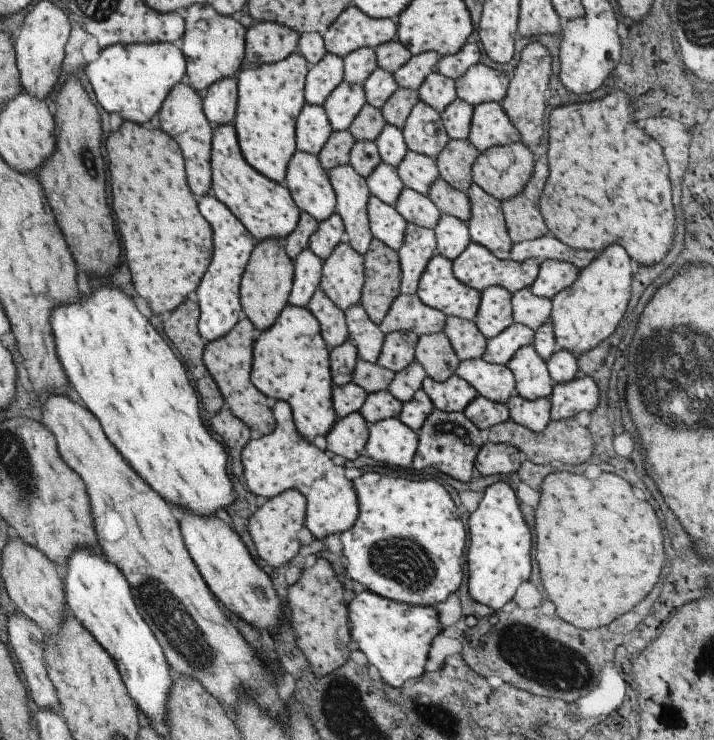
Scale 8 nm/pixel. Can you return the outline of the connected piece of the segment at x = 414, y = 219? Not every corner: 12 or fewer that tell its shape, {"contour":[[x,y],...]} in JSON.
{"contour":[[402,189],[394,208],[408,223],[433,229],[441,217],[428,195]]}

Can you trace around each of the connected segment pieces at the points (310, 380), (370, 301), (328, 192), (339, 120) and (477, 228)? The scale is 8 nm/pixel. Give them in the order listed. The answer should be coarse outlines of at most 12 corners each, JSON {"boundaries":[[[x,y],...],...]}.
{"boundaries":[[[308,307],[258,332],[252,384],[311,443],[338,419],[329,351]],[[373,238],[360,304],[379,325],[400,294],[399,254]],[[297,150],[284,186],[318,222],[337,198],[318,155]],[[343,80],[324,101],[334,131],[367,103],[363,84]],[[474,182],[471,240],[500,260],[512,242],[501,202]]]}

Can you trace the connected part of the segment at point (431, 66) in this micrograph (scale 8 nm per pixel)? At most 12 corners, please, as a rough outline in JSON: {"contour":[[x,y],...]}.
{"contour":[[436,51],[412,55],[393,75],[397,86],[418,90],[436,70]]}

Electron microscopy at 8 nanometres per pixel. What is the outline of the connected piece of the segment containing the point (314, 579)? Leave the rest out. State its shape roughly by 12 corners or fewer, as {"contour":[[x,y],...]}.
{"contour":[[322,557],[288,589],[317,677],[350,658],[346,589]]}

